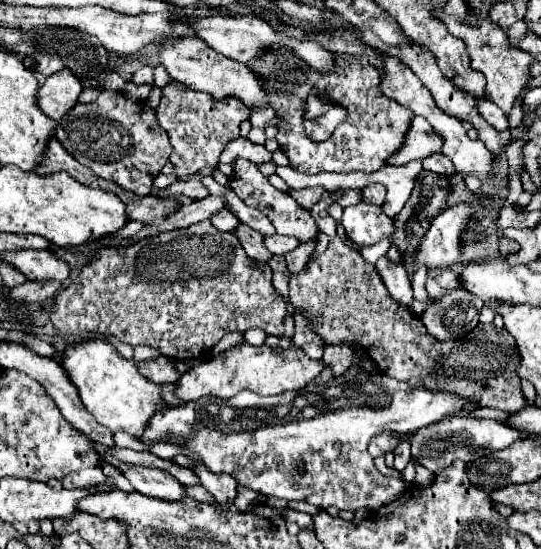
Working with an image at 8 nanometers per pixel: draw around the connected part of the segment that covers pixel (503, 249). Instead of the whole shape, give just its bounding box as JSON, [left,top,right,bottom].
[496,227,520,257]

